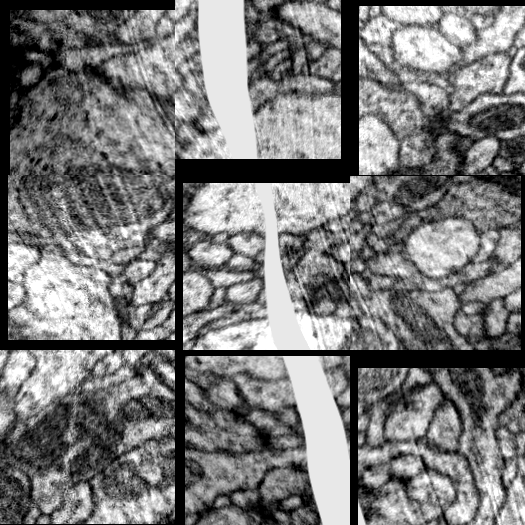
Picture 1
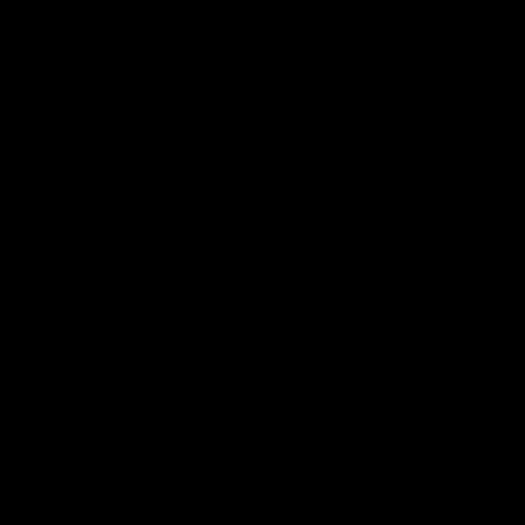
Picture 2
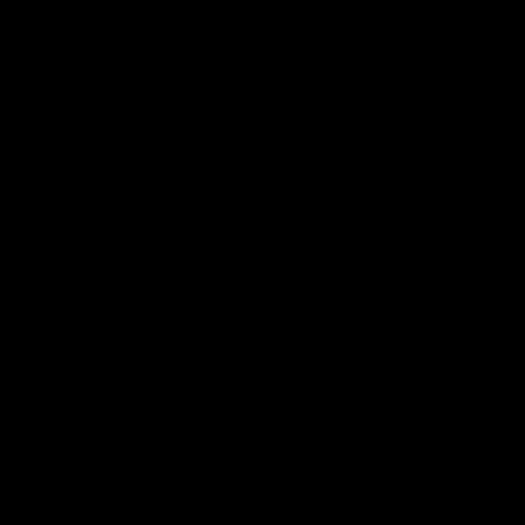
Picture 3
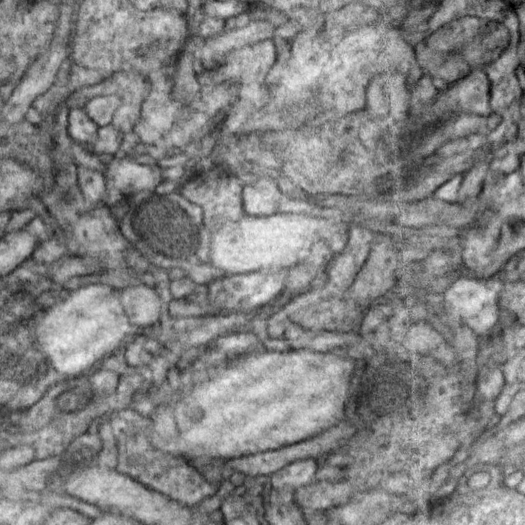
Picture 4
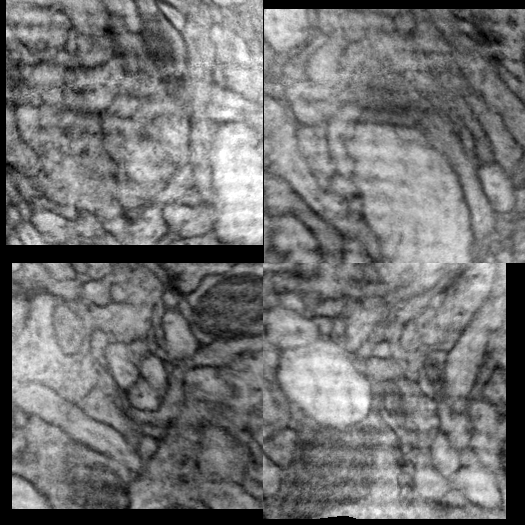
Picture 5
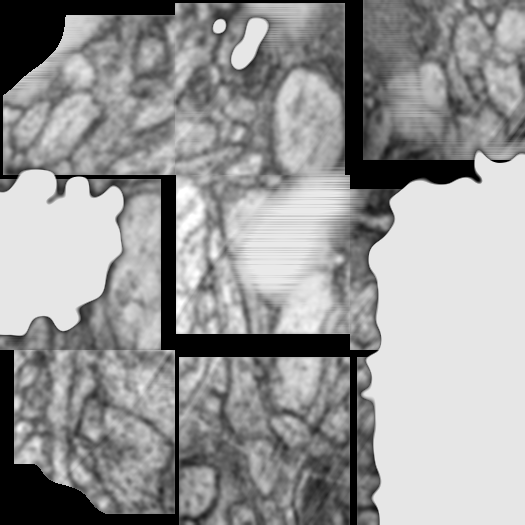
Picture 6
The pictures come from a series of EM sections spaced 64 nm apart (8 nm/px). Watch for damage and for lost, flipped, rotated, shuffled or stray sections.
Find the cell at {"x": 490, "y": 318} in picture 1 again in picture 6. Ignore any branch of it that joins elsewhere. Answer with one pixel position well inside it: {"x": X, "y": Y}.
{"x": 432, "y": 123}

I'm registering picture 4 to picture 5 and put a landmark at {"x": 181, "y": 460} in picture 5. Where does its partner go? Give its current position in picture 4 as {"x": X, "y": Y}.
{"x": 21, "y": 142}

